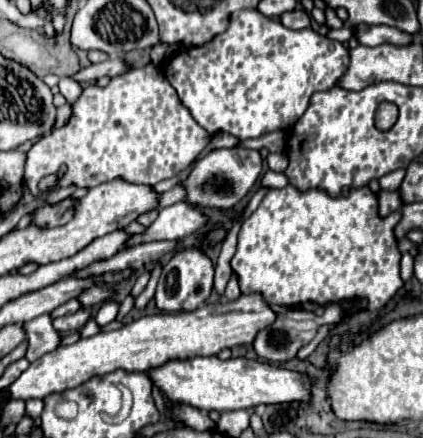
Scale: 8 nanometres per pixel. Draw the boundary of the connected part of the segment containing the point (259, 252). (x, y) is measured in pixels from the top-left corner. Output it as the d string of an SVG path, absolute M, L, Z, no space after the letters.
M293 185L285 187L285 189L269 189L269 193L263 197L261 205L257 207L257 211L243 221L241 231L239 231L239 243L237 243L237 253L233 255L233 265L231 269L235 271L237 279L239 279L239 289L241 293L263 293L267 303L271 305L299 305L305 301L313 301L313 303L333 303L339 299L349 299L349 297L367 297L369 301L369 311L377 311L381 307L387 305L387 301L403 287L403 281L399 277L399 259L401 253L397 251L397 241L393 237L393 227L401 220L401 212L396 211L389 214L385 218L379 217L377 213L377 195L365 185L359 189L351 189L347 195L339 195L339 197L331 197L327 191L323 189L307 189L307 191L299 191Z

